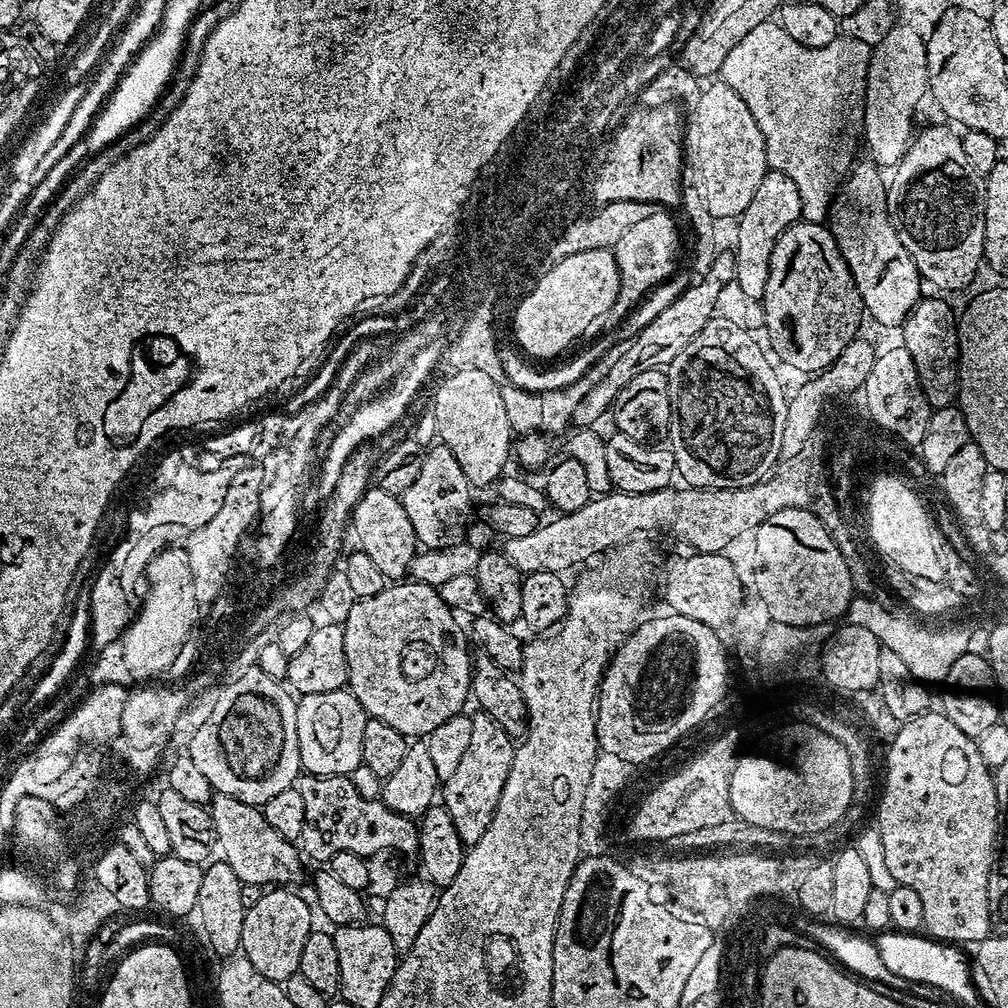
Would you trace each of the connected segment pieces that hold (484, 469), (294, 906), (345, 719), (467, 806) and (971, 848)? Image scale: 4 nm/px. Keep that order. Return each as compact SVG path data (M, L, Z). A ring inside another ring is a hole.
M457 367L453 376L448 376L436 388L436 401L430 404L430 410L438 418L439 443L444 444L454 458L458 458L458 466L462 466L462 474L466 474L473 489L480 490L495 485L501 476L505 475L508 456L514 452L514 433L509 415L506 414L506 404L503 402L501 385L496 384L491 371L483 368Z
M276 886L265 891L264 896L247 909L239 951L243 959L250 961L254 970L258 970L258 974L262 974L267 980L282 982L299 973L302 946L306 946L306 938L314 930L313 905L309 904L296 890Z
M341 690L339 692L327 692L326 694L310 694L309 696L300 696L296 705L296 725L298 726L298 750L300 751L300 767L310 776L346 776L351 777L352 771L362 764L362 730L366 730L366 722L369 715L365 712L363 706L358 702L358 698L352 696L351 691Z
M477 711L472 716L470 726L470 747L466 749L462 763L454 769L454 774L450 774L450 778L442 784L442 806L450 814L464 845L474 845L478 838L482 838L482 834L486 834L502 798L502 790L515 757L513 737L502 730L502 726L498 726L490 714Z
M929 710L923 712L920 716L914 717L912 720L905 720L900 725L898 734L893 738L887 745L888 748L888 777L884 780L884 793L880 796L880 809L876 812L876 828L880 831L880 848L884 851L884 868L893 876L893 881L896 884L901 884L902 886L910 886L910 890L916 891L922 898L922 906L926 913L926 918L924 919L924 928L926 929L927 935L931 939L939 942L947 942L949 945L953 946L964 946L962 944L971 944L971 946L976 946L981 940L985 940L990 936L993 931L992 919L990 918L990 902L988 901L988 883L990 882L990 874L992 873L992 866L994 863L994 853L998 848L998 825L1000 823L1000 803L996 797L996 782L993 773L986 766L986 762L982 762L982 754L980 753L979 743L973 737L962 734L962 730L958 730L958 726L954 726L954 722L950 722L950 718L944 716L943 711L940 710Z

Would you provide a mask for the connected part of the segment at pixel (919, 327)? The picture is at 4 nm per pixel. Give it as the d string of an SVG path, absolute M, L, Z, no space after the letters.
M921 298L914 311L908 315L902 325L904 340L902 347L910 350L910 358L914 358L914 366L918 370L918 378L922 382L922 390L930 402L932 409L949 407L958 396L958 346L957 313L944 300L928 300Z

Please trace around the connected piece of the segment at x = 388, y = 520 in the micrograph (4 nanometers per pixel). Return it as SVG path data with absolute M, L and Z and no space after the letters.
M379 486L369 488L354 510L351 527L354 529L354 536L356 532L360 539L359 551L370 554L374 566L382 570L385 581L400 582L411 573L412 560L418 553L418 541L414 526L410 526L410 518L406 518L406 510L399 495Z

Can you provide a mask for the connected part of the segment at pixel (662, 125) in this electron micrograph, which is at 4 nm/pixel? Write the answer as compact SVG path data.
M675 103L650 106L636 106L636 109L615 129L611 136L616 139L612 144L612 156L608 156L608 164L604 164L604 172L600 172L600 180L596 180L596 196L607 204L635 206L640 203L656 203L661 209L672 210L681 203L680 172L686 168L686 120L680 117L679 107Z

